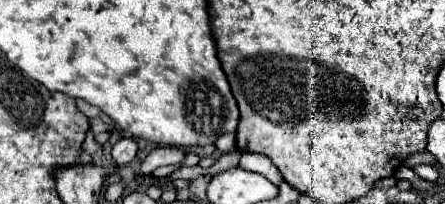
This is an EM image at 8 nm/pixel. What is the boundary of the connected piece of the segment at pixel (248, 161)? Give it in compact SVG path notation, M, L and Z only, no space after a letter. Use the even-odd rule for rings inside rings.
M243 153L239 167L247 169L247 171L255 171L255 173L267 177L267 179L269 179L271 183L275 183L275 185L283 183L281 173L279 173L277 167L271 163L271 159L265 157L265 155L259 155L259 153Z

